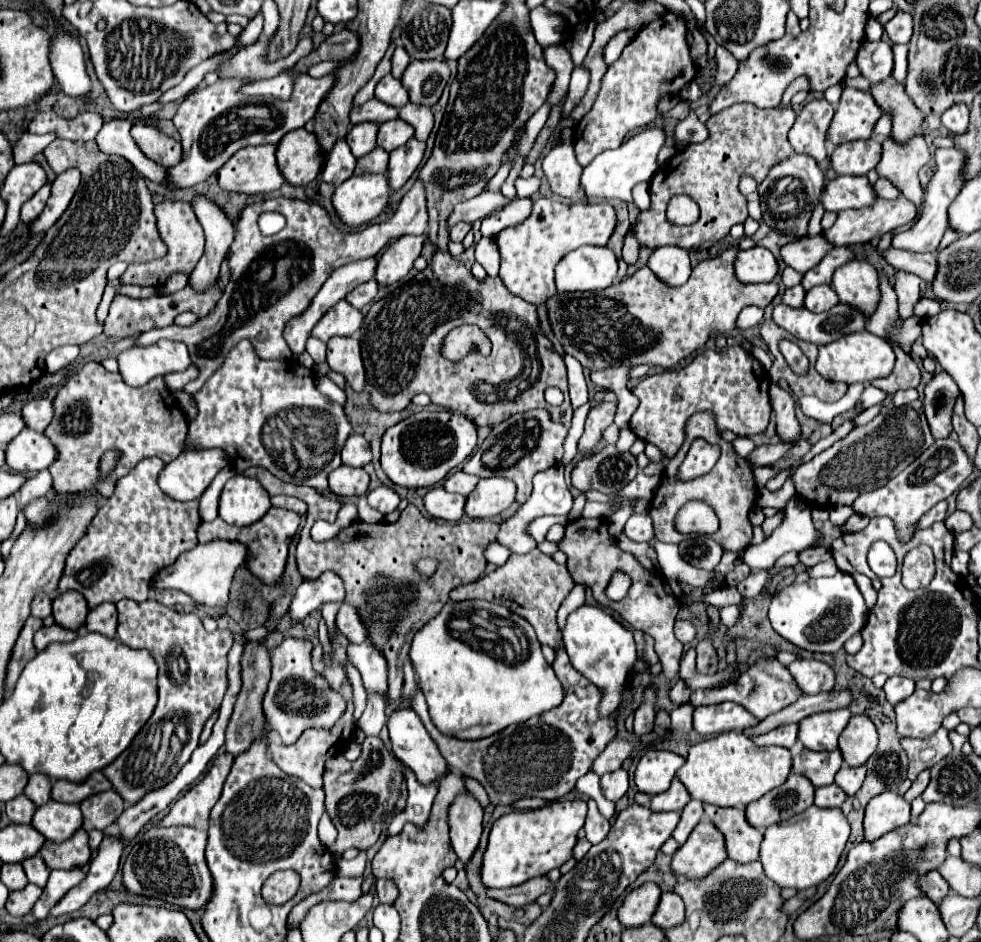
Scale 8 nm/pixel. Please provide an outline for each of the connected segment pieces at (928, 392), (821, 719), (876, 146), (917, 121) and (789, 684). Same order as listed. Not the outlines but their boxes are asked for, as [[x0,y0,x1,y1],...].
[[924,371,958,439],[798,709,852,751],[830,139,882,175],[870,77,924,143],[690,657,802,719]]

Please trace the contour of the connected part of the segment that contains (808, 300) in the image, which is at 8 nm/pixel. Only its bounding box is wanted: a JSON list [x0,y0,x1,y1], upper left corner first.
[804,285,838,313]

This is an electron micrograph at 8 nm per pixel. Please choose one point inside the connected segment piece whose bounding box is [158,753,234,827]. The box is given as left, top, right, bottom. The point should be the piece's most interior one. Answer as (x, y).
(193, 808)

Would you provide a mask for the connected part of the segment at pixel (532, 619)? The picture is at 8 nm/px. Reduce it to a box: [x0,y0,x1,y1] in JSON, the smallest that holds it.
[450,549,574,651]

